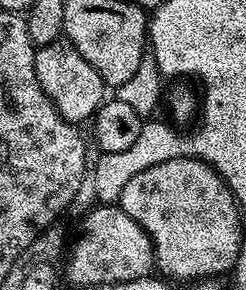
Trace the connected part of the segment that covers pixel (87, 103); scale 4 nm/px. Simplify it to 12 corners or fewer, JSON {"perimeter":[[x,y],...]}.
{"perimeter":[[66,38],[36,48],[36,77],[58,114],[91,121],[106,96]]}

